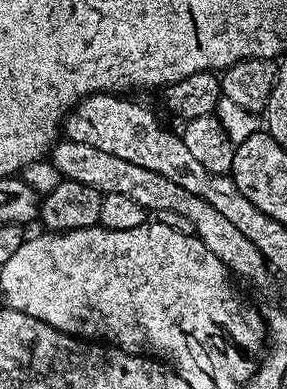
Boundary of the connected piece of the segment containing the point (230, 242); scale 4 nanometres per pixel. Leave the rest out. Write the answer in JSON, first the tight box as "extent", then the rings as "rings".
{"extent":[50,139,269,285],"rings":[[[67,139],[57,140],[50,150],[50,162],[60,172],[61,178],[78,183],[86,183],[86,187],[94,187],[103,195],[127,195],[144,209],[155,211],[165,209],[177,212],[192,224],[191,232],[211,253],[228,268],[229,274],[241,277],[244,281],[253,281],[256,285],[264,285],[268,281],[269,266],[266,264],[258,247],[234,227],[221,213],[210,207],[206,199],[198,199],[198,195],[190,195],[186,187],[178,187],[170,179],[158,175],[158,171],[146,171],[146,167],[138,167],[138,163],[126,163],[126,159],[118,159],[118,155],[110,155],[106,151],[98,151],[98,147],[89,147],[86,143],[74,143]]]}

